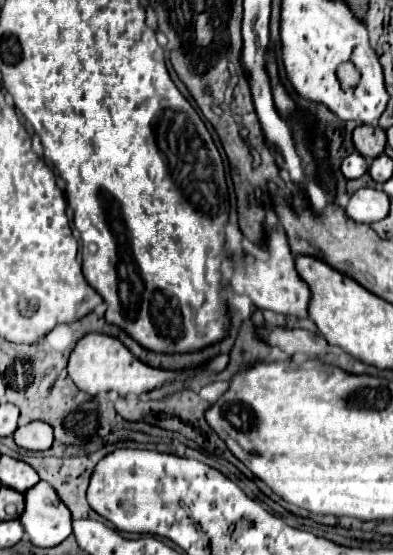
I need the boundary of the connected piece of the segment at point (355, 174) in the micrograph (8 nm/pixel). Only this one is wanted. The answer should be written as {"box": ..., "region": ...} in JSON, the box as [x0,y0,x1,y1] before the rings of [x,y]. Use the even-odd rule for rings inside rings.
{"box":[340,152,368,180],"region":[[[352,152],[350,156],[346,156],[340,164],[340,172],[344,174],[346,180],[352,180],[352,178],[360,178],[364,172],[368,170],[368,162],[364,156],[360,156],[358,152]]]}

